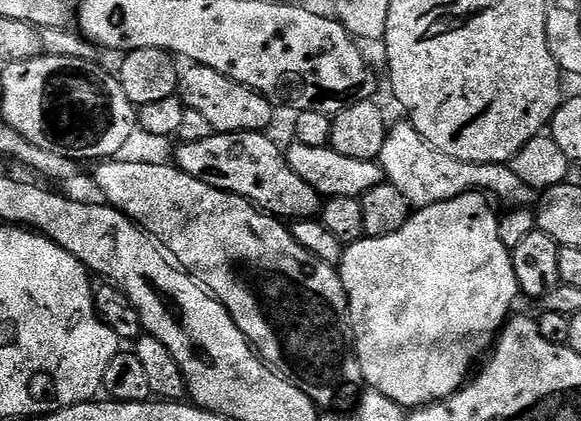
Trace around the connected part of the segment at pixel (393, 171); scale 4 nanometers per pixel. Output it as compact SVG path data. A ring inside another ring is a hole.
M407 122L396 124L393 128L391 125L387 129L378 163L384 170L387 183L392 184L398 194L402 194L402 198L416 210L458 198L467 192L512 200L508 202L524 202L530 196L530 189L518 180L508 164L475 164L450 158L450 154L442 154L442 150L430 146L430 142L426 142L422 134L418 134L418 130L414 130L414 126Z

